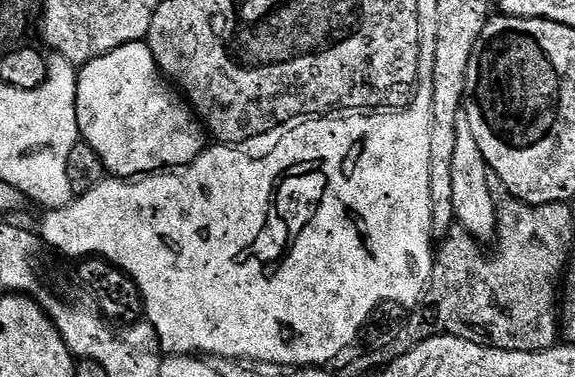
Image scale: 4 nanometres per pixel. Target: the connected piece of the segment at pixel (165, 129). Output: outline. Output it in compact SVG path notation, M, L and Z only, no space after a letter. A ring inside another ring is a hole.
M145 41L129 43L104 57L81 64L76 89L76 121L81 142L96 149L96 157L100 157L111 176L127 181L186 167L197 161L208 146L203 124L196 118L187 100L158 70L150 44Z

